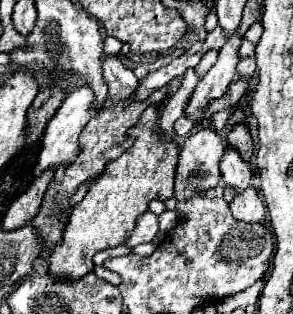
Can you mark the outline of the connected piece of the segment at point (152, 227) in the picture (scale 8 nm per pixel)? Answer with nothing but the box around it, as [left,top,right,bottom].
[124,211,158,247]

